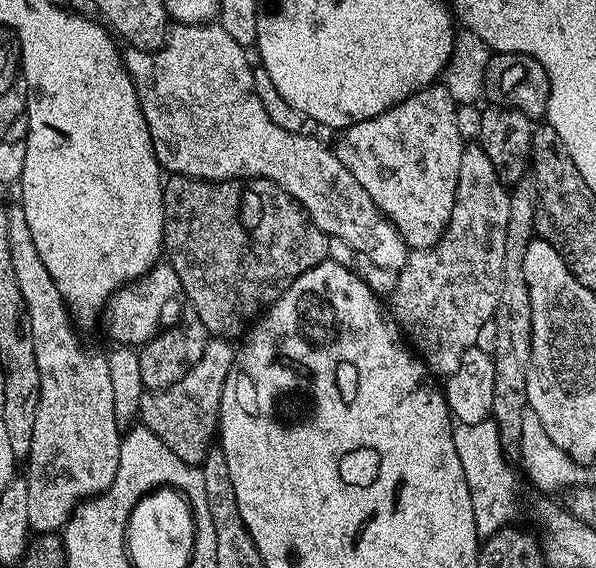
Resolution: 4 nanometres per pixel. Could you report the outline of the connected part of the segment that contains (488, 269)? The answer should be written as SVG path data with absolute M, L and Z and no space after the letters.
M466 144L461 154L459 163L459 173L457 175L457 186L455 187L455 197L449 215L449 221L445 224L445 229L441 232L441 237L429 249L414 249L406 256L405 265L396 274L396 285L391 293L388 294L387 309L395 322L396 328L403 334L404 340L408 342L414 353L421 358L425 368L430 374L438 378L447 379L459 367L459 359L463 351L474 348L478 344L477 336L481 333L481 328L490 324L493 312L497 306L497 293L501 289L501 272L503 271L503 255L505 254L505 244L507 243L507 223L509 222L509 195L510 190L501 184L491 167L491 161L487 159L485 152L480 144Z

